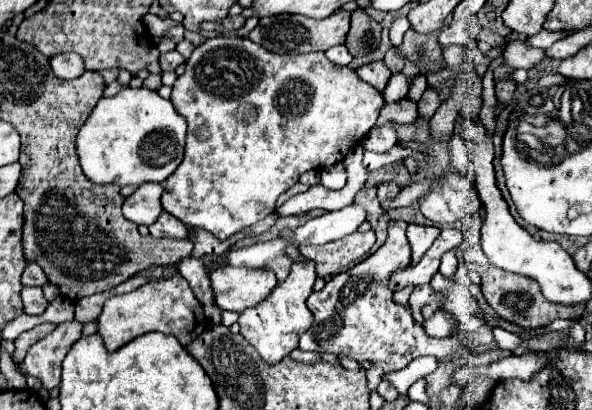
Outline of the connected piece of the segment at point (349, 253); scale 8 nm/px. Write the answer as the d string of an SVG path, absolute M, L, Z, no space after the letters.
M374 231L368 233L352 233L344 239L326 243L326 245L308 245L302 247L300 253L316 263L316 271L320 277L336 275L348 269L350 261L360 261L372 249L376 237Z

